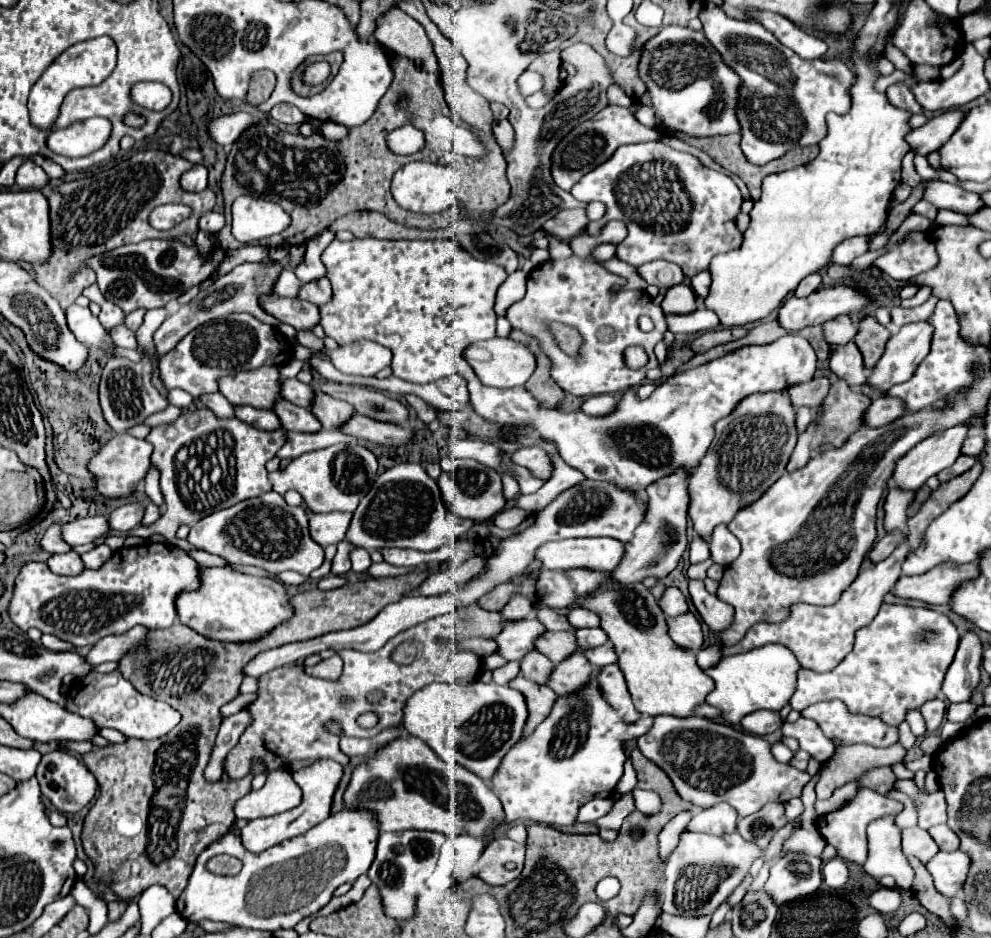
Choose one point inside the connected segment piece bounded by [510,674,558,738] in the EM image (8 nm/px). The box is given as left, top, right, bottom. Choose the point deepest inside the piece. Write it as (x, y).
(539, 698)

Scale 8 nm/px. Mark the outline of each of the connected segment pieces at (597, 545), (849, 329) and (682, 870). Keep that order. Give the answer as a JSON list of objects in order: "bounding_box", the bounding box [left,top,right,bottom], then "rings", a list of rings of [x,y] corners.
[{"bounding_box":[536,538,624,572],"rings":[[[570,538],[540,546],[536,558],[548,570],[586,568],[610,572],[618,566],[622,552],[624,544],[614,538]]]},{"bounding_box":[824,316,858,346],"rings":[[[838,316],[838,318],[828,320],[824,324],[824,334],[832,346],[834,344],[848,344],[858,334],[858,328],[850,316]]]},{"bounding_box":[662,832,764,916],"rings":[[[682,832],[680,844],[666,860],[664,870],[664,904],[662,912],[674,916],[710,916],[750,874],[750,866],[764,850],[744,840],[738,832],[726,836],[710,836],[698,832]]]}]

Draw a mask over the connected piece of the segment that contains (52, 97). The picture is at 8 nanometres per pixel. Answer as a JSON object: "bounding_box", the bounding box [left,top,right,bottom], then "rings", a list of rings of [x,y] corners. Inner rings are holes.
{"bounding_box":[28,36,117,130],"rings":[[[108,36],[94,38],[88,42],[80,42],[78,46],[70,46],[62,56],[58,56],[52,66],[40,76],[40,80],[34,84],[30,98],[28,98],[28,110],[30,110],[30,122],[36,128],[50,130],[54,120],[58,118],[60,105],[66,94],[78,87],[95,86],[106,79],[114,70],[117,62],[117,47]]]}

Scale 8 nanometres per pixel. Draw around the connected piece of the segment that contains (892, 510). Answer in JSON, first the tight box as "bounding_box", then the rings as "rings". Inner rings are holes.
{"bounding_box":[884,488,916,534],"rings":[[[888,488],[888,496],[886,496],[886,502],[884,502],[884,530],[886,532],[894,532],[894,530],[900,530],[902,534],[908,532],[908,506],[914,502],[916,498],[916,492],[902,492],[902,488]]]}

